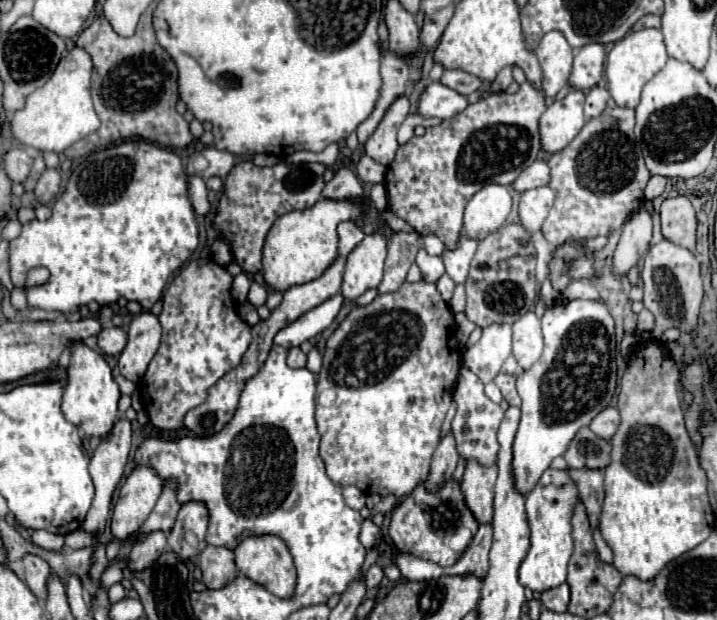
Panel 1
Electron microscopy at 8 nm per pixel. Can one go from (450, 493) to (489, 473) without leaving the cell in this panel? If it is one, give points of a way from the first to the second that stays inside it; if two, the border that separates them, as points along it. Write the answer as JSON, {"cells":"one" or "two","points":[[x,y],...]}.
{"cells":"two","points":[[460,482],[460,489],[462,490],[464,501],[467,503],[468,509],[470,509],[472,515],[474,515],[476,521],[478,521],[479,524]]}

